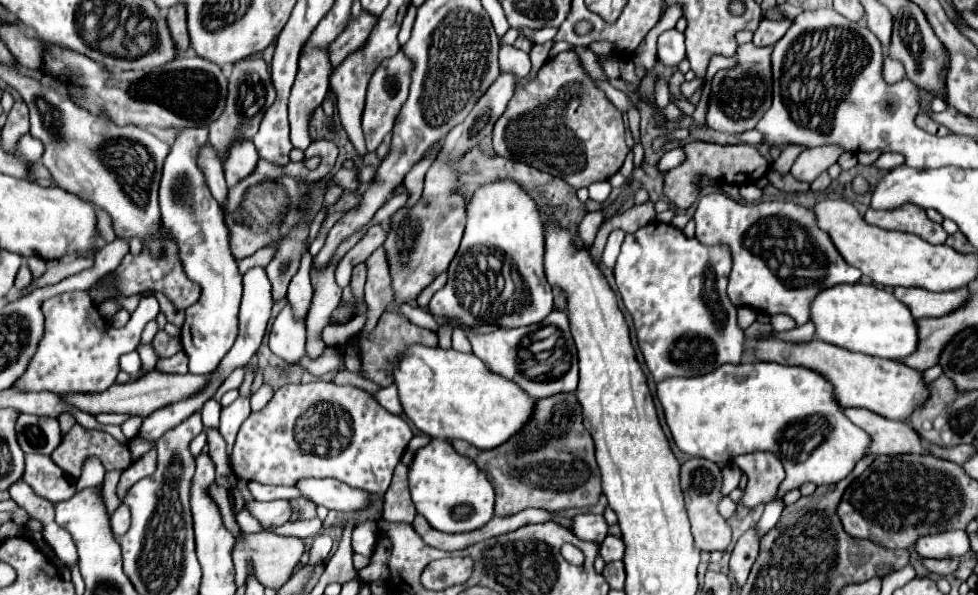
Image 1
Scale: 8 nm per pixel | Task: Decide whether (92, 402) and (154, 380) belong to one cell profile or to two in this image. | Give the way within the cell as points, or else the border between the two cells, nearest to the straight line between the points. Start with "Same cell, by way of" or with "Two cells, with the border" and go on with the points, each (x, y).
Same cell, by way of (123, 394)

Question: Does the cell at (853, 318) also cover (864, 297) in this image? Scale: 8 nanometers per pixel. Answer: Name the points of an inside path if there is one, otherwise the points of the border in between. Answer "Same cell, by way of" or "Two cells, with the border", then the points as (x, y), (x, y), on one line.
Same cell, by way of (862, 307)

